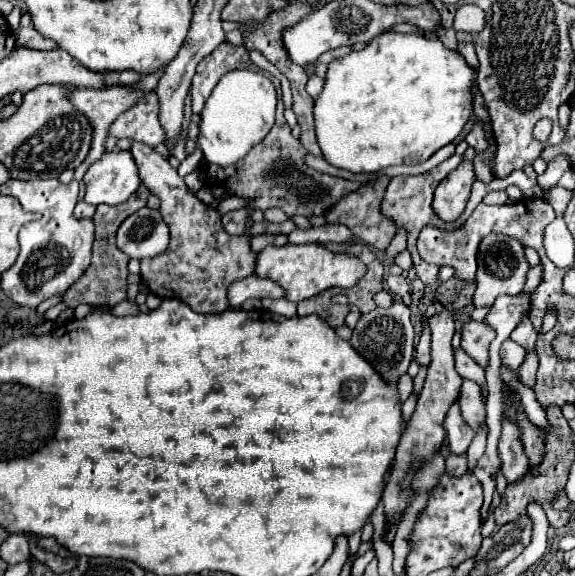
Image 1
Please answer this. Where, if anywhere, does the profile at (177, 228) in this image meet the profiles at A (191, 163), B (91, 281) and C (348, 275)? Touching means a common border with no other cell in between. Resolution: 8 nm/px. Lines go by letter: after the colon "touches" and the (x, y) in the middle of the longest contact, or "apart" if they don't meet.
A: touches (179, 174)
B: touches (146, 188)
C: touches (254, 263)

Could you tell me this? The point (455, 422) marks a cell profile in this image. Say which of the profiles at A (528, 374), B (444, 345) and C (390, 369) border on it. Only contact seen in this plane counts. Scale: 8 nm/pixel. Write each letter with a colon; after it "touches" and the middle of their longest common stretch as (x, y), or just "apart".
A: apart
B: touches (445, 418)
C: apart

